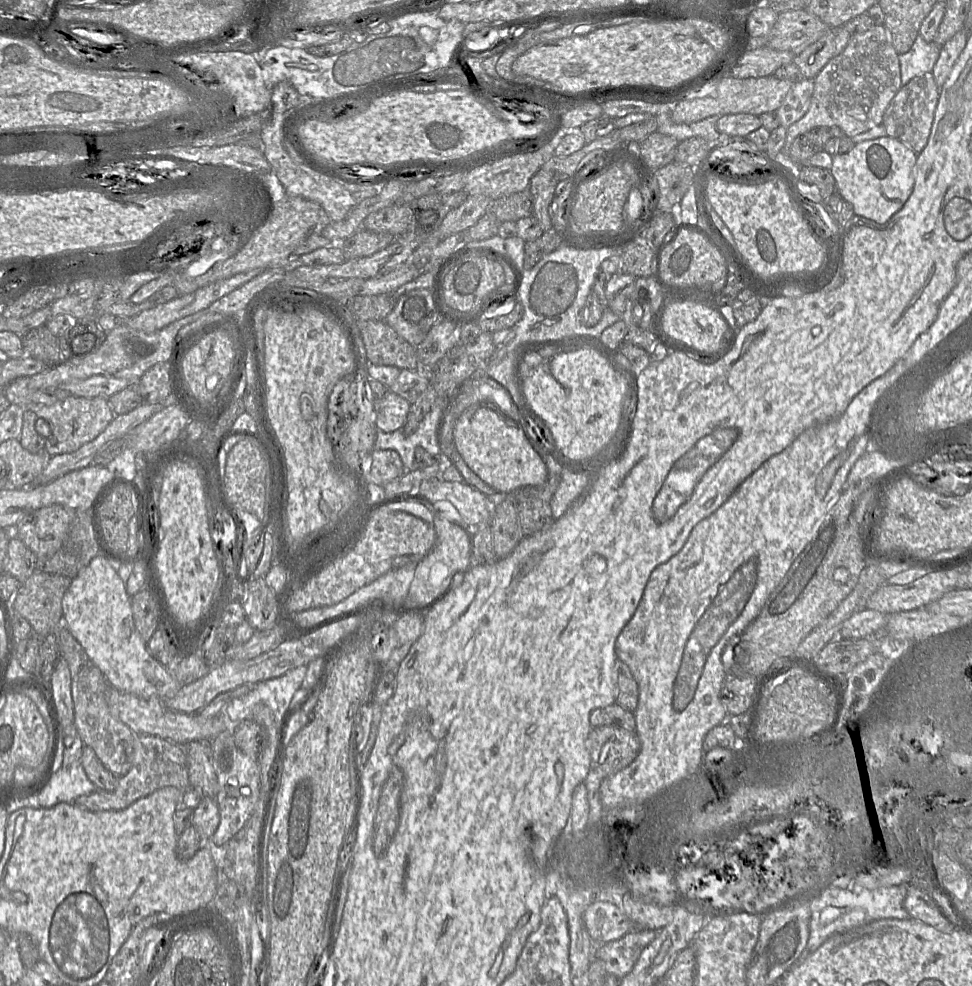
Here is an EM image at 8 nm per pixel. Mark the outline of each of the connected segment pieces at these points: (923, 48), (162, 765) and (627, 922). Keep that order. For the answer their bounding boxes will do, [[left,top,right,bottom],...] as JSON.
[[898,34,941,85],[73,734,190,811],[583,900,635,943]]

